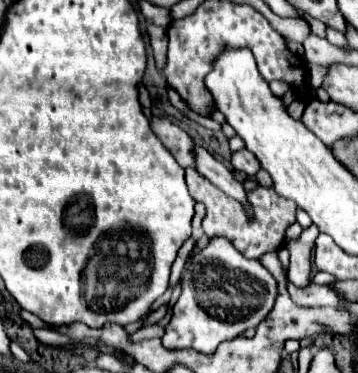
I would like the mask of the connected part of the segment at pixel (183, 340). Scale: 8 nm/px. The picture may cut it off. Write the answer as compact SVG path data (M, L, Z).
M210 238L208 244L200 250L192 250L190 266L182 278L182 294L172 308L172 318L166 326L166 334L162 338L164 346L174 348L194 348L204 354L212 354L220 342L232 340L248 328L256 328L272 310L274 300L278 296L274 276L260 266L258 260L244 258L226 238Z

